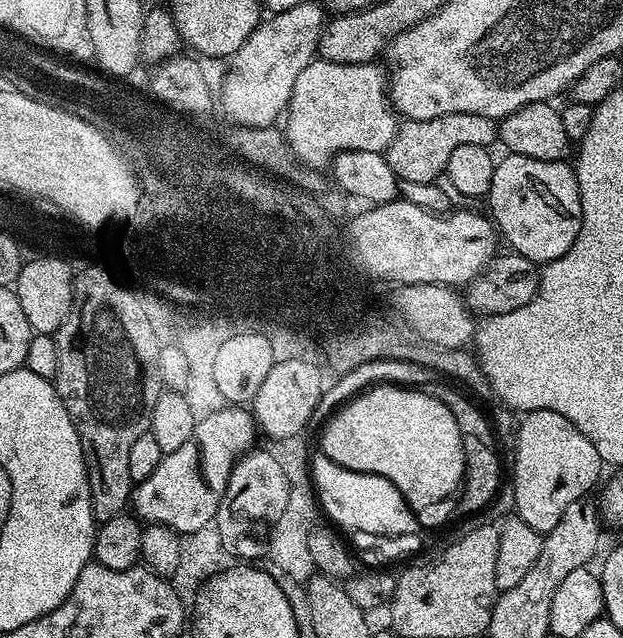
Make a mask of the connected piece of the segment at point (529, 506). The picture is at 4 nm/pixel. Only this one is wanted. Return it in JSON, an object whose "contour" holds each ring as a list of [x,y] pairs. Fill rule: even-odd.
{"contour":[[[541,408],[525,413],[518,421],[518,434],[512,443],[512,450],[517,519],[528,522],[532,530],[543,534],[560,522],[560,514],[564,514],[572,502],[583,499],[590,491],[593,493],[603,479],[604,461],[600,454],[596,454],[596,446],[584,438],[584,434],[580,434],[580,430],[576,430],[564,414],[556,414],[552,410]]]}

